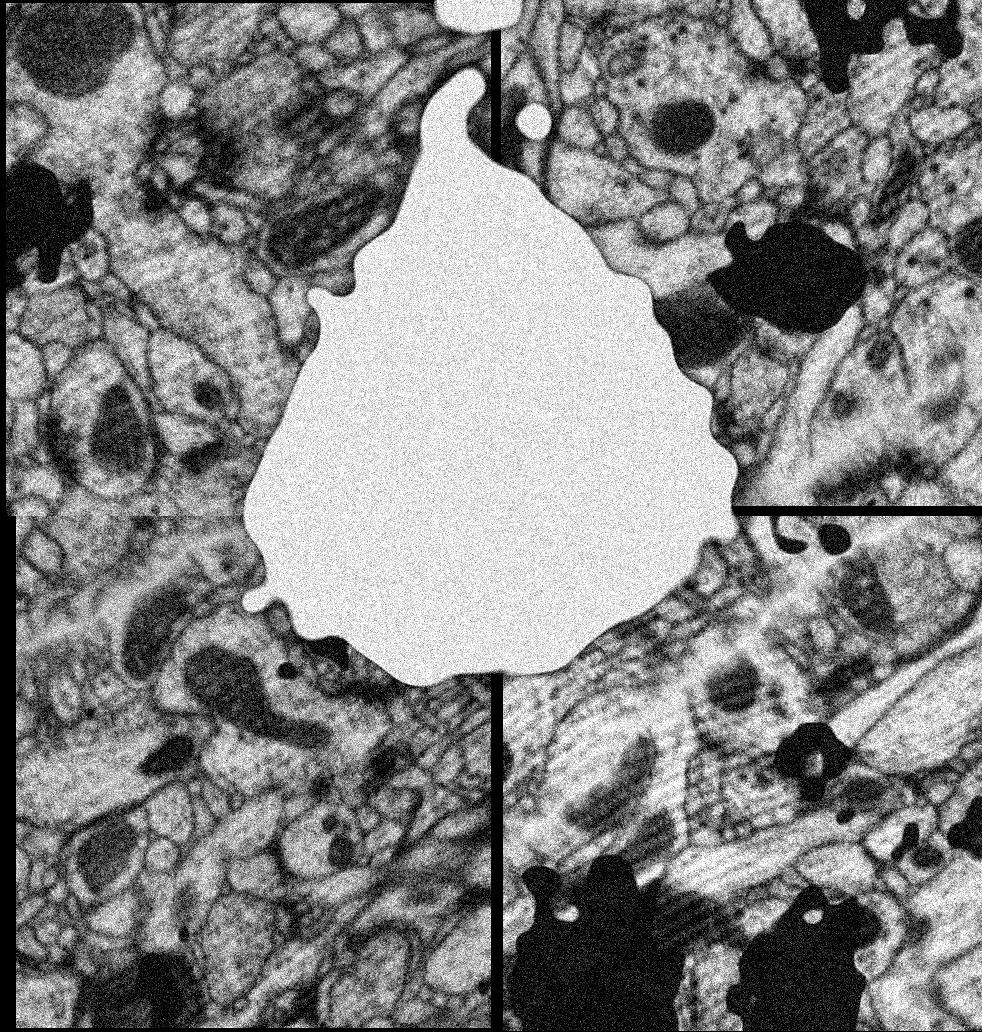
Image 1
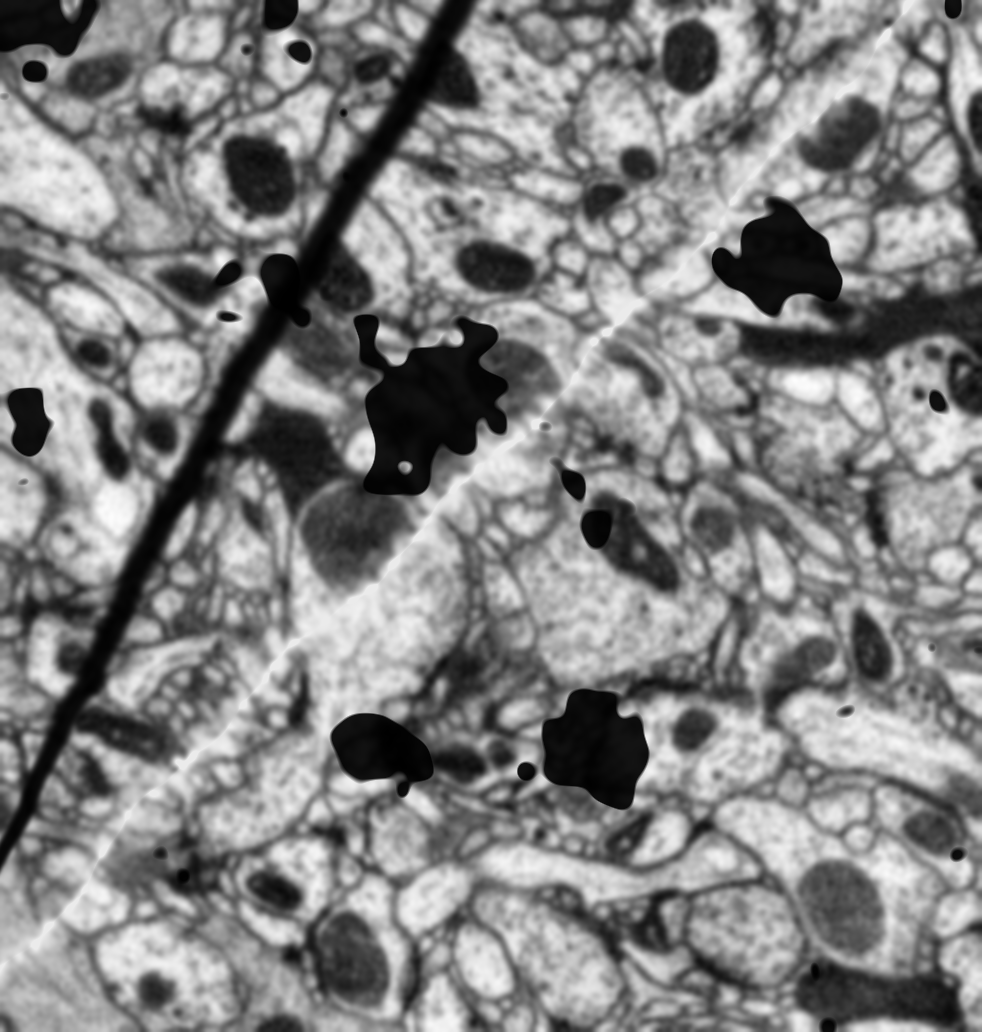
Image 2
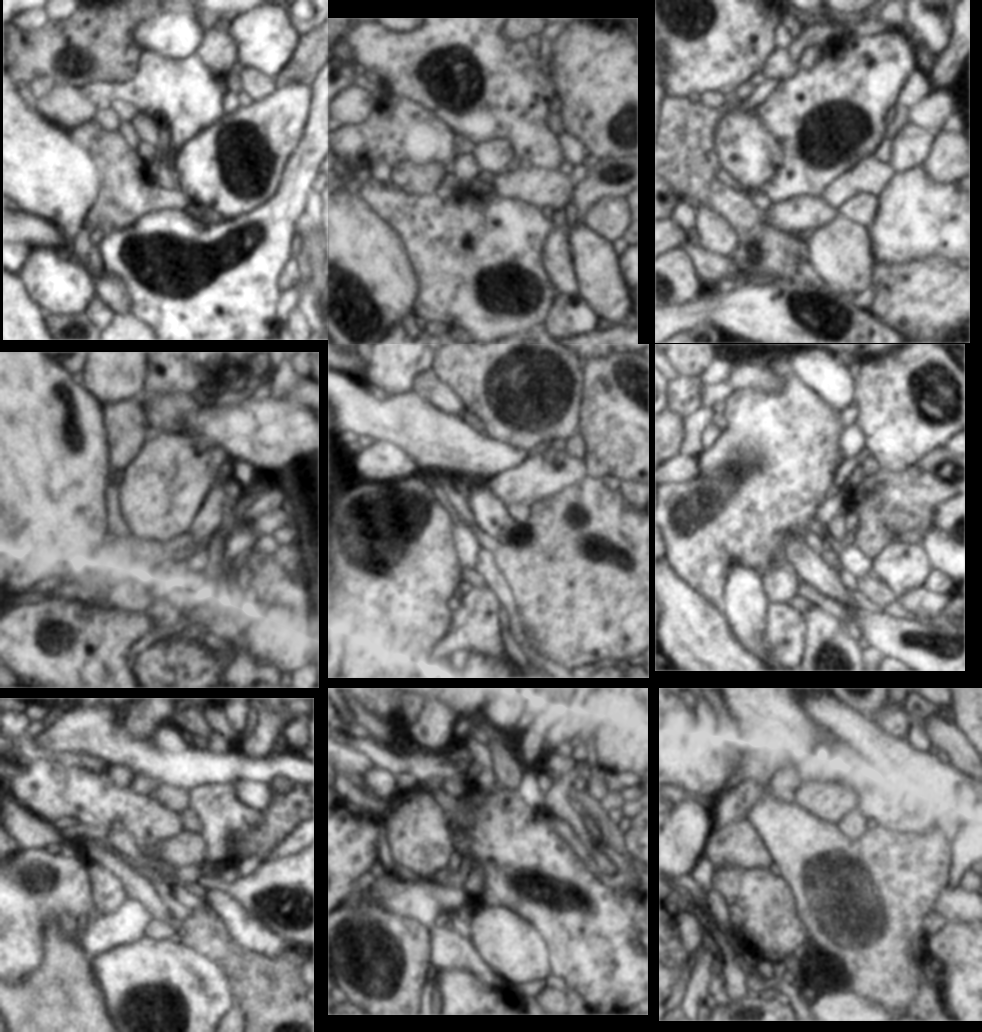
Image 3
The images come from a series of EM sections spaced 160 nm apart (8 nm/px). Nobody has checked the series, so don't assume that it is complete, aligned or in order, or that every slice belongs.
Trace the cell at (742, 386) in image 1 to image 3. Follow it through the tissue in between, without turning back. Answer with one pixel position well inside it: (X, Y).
(684, 395)

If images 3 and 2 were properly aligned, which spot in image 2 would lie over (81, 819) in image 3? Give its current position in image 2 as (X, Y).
(62, 811)

